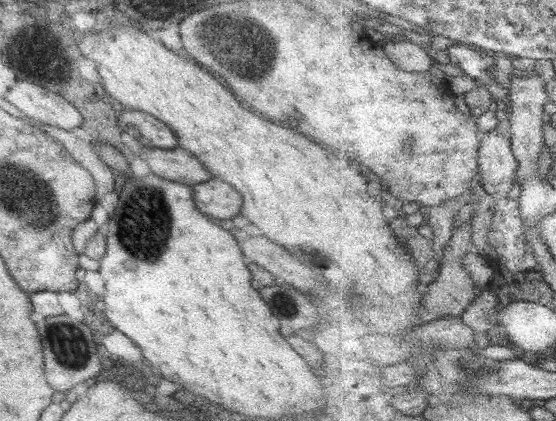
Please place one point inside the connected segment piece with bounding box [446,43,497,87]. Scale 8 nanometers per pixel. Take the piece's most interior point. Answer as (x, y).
(474, 61)

